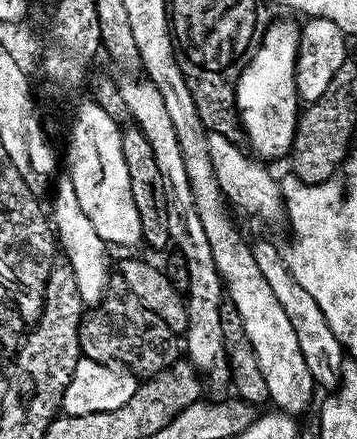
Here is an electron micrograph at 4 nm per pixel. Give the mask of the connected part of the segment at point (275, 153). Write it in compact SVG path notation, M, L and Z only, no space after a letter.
M274 21L266 29L254 58L242 69L238 86L232 89L237 118L241 121L245 140L250 140L249 152L255 158L287 156L294 143L294 132L300 116L300 98L294 68L298 58L299 26L290 21Z

